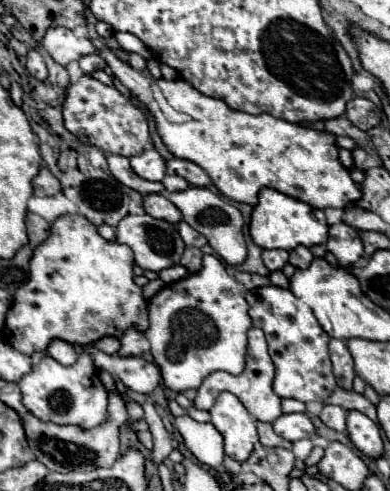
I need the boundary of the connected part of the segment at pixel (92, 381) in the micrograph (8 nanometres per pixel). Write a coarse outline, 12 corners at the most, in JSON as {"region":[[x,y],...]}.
{"region":[[87,353],[51,355],[19,381],[41,421],[93,429],[107,391]]}

